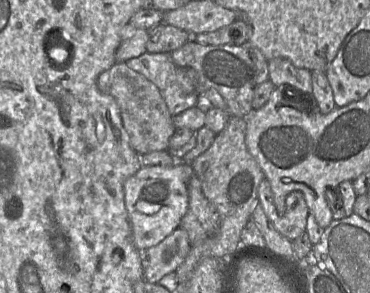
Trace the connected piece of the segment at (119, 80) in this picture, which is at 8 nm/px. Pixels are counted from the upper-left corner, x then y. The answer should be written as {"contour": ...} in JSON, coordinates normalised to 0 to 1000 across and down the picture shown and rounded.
{"contour":[[[311,212],[300,232],[268,253],[268,307],[311,334],[357,505],[376,529],[422,512],[451,512],[457,474],[476,437],[454,365],[427,297],[381,249],[357,239],[338,212]]]}

